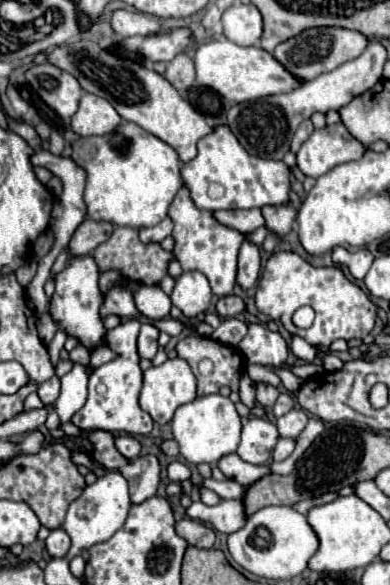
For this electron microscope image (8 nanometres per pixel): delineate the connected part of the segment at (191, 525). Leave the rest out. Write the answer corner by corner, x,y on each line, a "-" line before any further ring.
193,518
179,520
177,534
181,538
185,538
191,546
197,546
197,548
213,548
213,544
215,544
215,532
209,526
205,526
203,522
193,520

